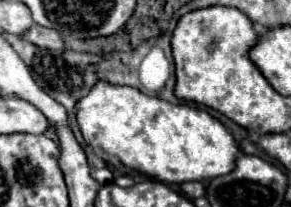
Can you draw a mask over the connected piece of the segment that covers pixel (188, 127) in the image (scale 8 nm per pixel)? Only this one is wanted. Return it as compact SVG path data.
M98 82L88 96L78 100L76 108L82 136L98 158L112 164L114 168L124 166L164 184L184 184L190 180L206 182L214 176L224 176L226 172L234 170L234 160L240 156L238 140L220 120L208 112L190 108L188 104L170 104L158 96L146 96L130 86L112 86Z

